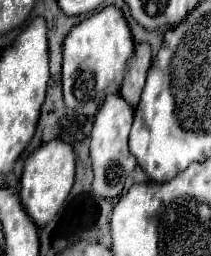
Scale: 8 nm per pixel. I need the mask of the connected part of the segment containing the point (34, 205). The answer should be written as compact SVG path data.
M52 139L48 143L42 143L26 161L24 171L20 179L20 201L26 209L26 213L34 219L38 227L44 227L48 221L54 219L56 211L68 197L72 183L74 183L74 151L68 143L60 139Z

